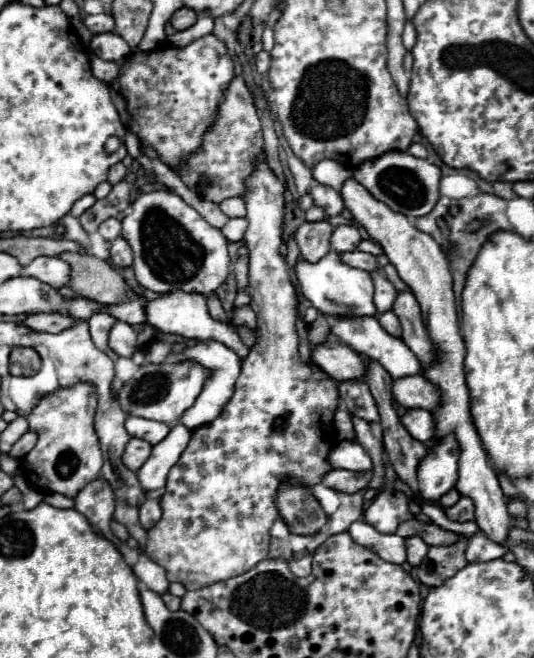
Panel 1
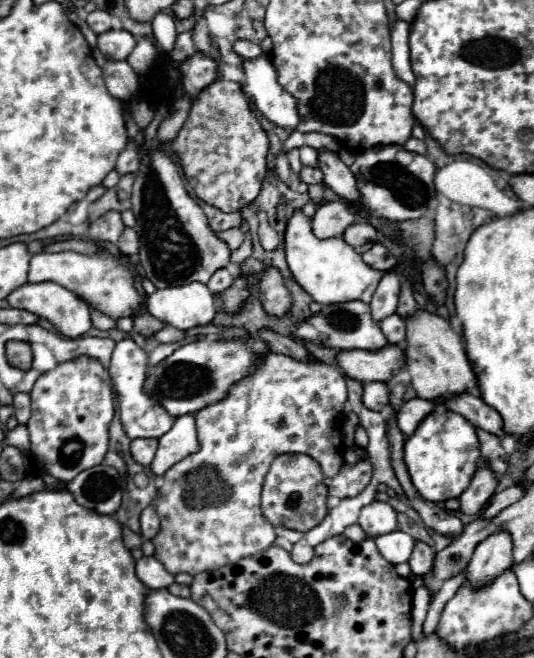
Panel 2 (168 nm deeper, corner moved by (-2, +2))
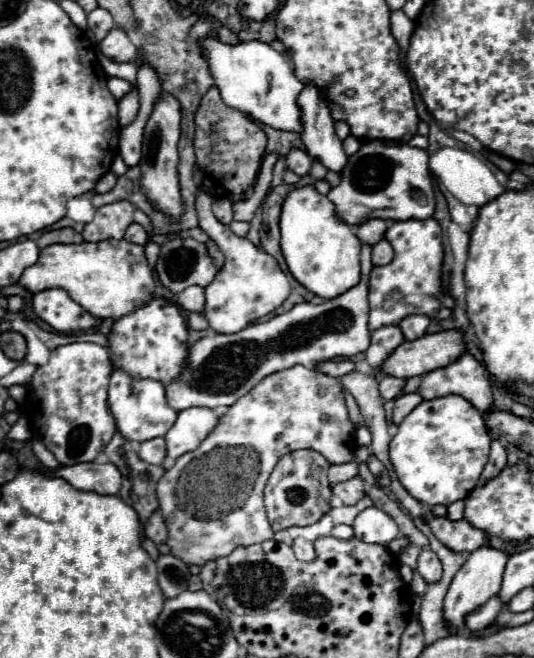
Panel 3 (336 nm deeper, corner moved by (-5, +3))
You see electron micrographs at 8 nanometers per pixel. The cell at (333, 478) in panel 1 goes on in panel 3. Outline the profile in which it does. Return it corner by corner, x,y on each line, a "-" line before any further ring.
354,477
354,479
348,479
348,481
332,485
332,493
338,495
344,505
358,503
364,497
364,493
366,493
364,489
366,487
364,487
364,479
362,477

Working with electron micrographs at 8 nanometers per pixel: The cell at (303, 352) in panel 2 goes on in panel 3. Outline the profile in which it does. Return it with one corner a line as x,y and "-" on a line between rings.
328,359
328,361
320,361
314,369
318,369
324,375
330,375
330,377
342,377
342,375
354,371
356,365
350,363
350,361
334,361
334,359

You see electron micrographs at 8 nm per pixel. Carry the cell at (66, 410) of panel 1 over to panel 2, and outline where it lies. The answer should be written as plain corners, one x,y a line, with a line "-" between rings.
77,356
41,374
29,392
31,418
27,428
31,436
31,454
37,466
57,480
73,480
79,472
101,464
107,454
115,402
111,386
103,376
107,376
107,372
99,360

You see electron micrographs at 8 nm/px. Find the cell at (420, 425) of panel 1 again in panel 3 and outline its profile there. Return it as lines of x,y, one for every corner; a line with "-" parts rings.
408,393
408,395
400,395
396,401
394,401
394,417
392,421
396,425
400,425
408,415
410,411
414,411
414,407
418,407
424,399
418,395
418,393

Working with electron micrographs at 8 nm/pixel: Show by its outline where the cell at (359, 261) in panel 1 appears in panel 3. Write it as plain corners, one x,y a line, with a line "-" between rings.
386,239
378,241
372,247
372,265
380,267
380,265
388,265
394,259
394,249
390,247
390,243

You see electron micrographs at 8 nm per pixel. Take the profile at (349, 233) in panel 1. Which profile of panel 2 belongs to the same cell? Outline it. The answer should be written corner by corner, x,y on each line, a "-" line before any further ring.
361,222
361,224
351,224
351,226
345,230
343,240
345,240
347,244
351,244
353,248
357,248
357,246
363,246
363,244
367,244
367,242
375,242
377,236
379,236
379,232
375,230
373,224

